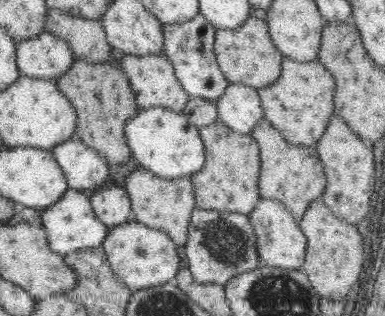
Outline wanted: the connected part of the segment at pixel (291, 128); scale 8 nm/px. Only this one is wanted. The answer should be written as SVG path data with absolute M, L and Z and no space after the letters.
M284 56L278 80L266 88L258 88L263 115L292 145L312 146L326 130L334 112L334 75L318 60L306 63Z

